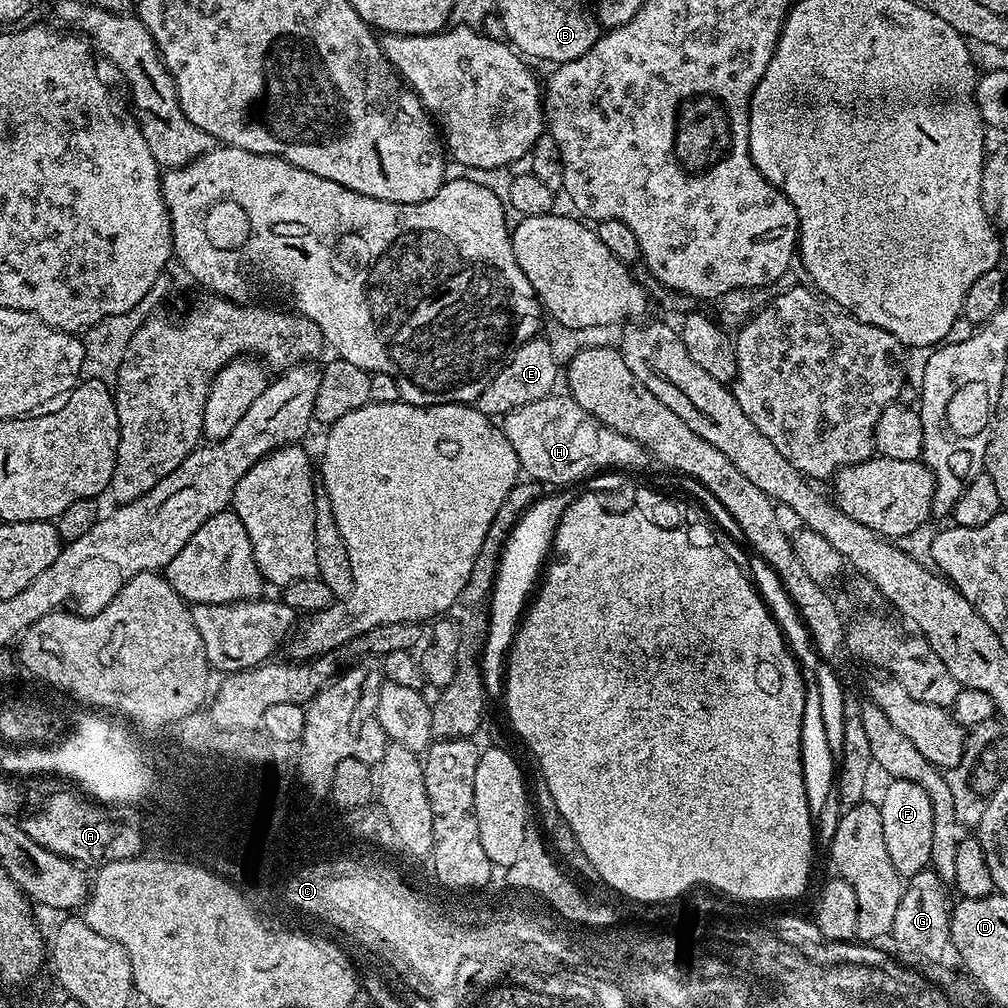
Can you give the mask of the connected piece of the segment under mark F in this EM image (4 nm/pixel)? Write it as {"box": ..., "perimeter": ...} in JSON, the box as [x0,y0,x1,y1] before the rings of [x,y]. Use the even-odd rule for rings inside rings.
{"box":[878,780,934,878],"perimeter":[[[906,780],[887,781],[884,797],[878,800],[882,814],[882,834],[886,838],[886,850],[894,870],[901,878],[918,874],[932,862],[932,839],[934,838],[934,806],[930,804],[930,794],[918,784]]]}

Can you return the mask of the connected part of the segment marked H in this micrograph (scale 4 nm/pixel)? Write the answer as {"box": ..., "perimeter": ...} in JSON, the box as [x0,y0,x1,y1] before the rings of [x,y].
{"box":[502,394,650,486],"perimeter":[[[553,394],[508,413],[503,417],[502,431],[514,446],[523,475],[544,486],[572,486],[568,484],[603,468],[644,468],[650,464],[648,452],[634,438],[607,428],[567,394]]]}

